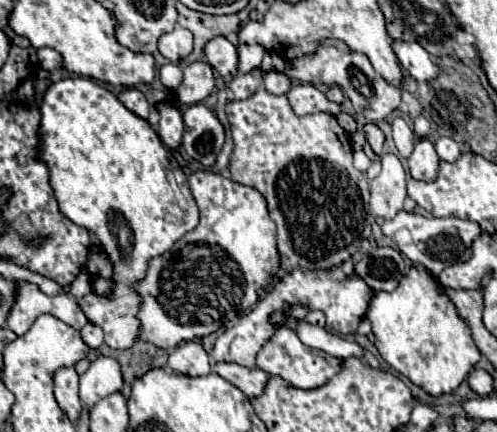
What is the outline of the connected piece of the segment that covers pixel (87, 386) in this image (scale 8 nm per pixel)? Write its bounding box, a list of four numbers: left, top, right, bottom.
[80,357,122,409]

